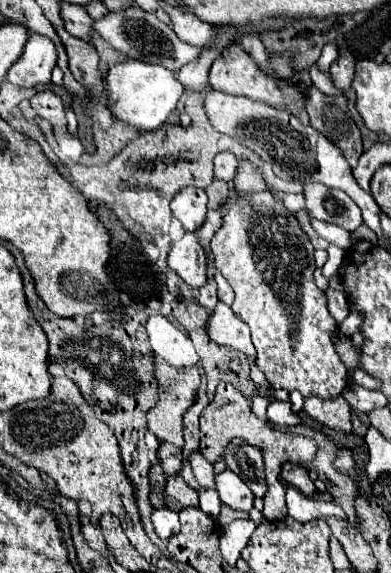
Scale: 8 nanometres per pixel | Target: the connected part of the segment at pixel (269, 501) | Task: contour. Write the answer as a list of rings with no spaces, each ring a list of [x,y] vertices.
[[[220,383],[216,387],[214,399],[200,415],[200,429],[202,429],[202,435],[206,435],[206,461],[210,461],[210,463],[222,461],[224,449],[228,447],[228,443],[232,439],[242,439],[244,443],[254,445],[262,451],[264,471],[266,481],[268,481],[268,492],[264,497],[264,511],[262,513],[268,521],[278,521],[280,517],[286,517],[285,486],[279,479],[280,469],[286,461],[302,465],[302,467],[308,465],[316,457],[316,451],[318,451],[316,441],[310,437],[294,435],[290,431],[280,431],[268,419],[266,421],[258,419],[252,413],[252,403],[248,401],[248,397],[244,397],[240,393],[240,389],[234,387],[232,383]]]

